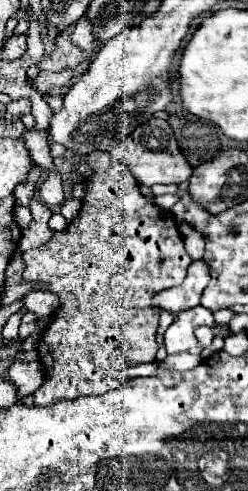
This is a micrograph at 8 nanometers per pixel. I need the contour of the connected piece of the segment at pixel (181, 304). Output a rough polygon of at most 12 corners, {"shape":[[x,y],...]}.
{"shape":[[204,260],[188,266],[186,280],[162,290],[152,304],[180,312],[200,304],[210,282]]}

